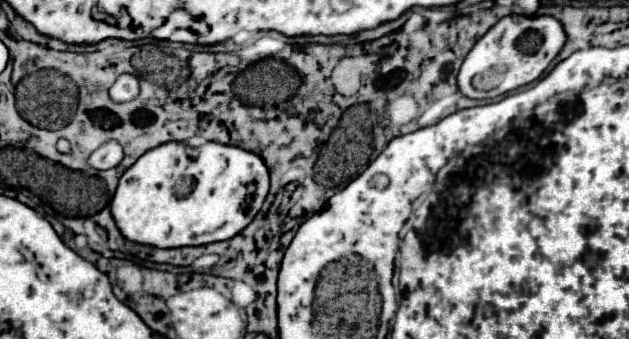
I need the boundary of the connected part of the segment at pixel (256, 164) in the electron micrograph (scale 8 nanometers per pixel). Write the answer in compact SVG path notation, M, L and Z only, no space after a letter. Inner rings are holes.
M209 141L201 147L187 147L185 143L163 143L161 147L143 153L119 179L119 187L111 201L111 213L125 235L125 239L153 245L153 247L187 247L187 245L207 245L213 241L225 241L241 233L261 209L269 191L269 169L265 161L245 151L237 145L221 145ZM183 177L193 177L195 187L189 195L177 197L175 183Z

